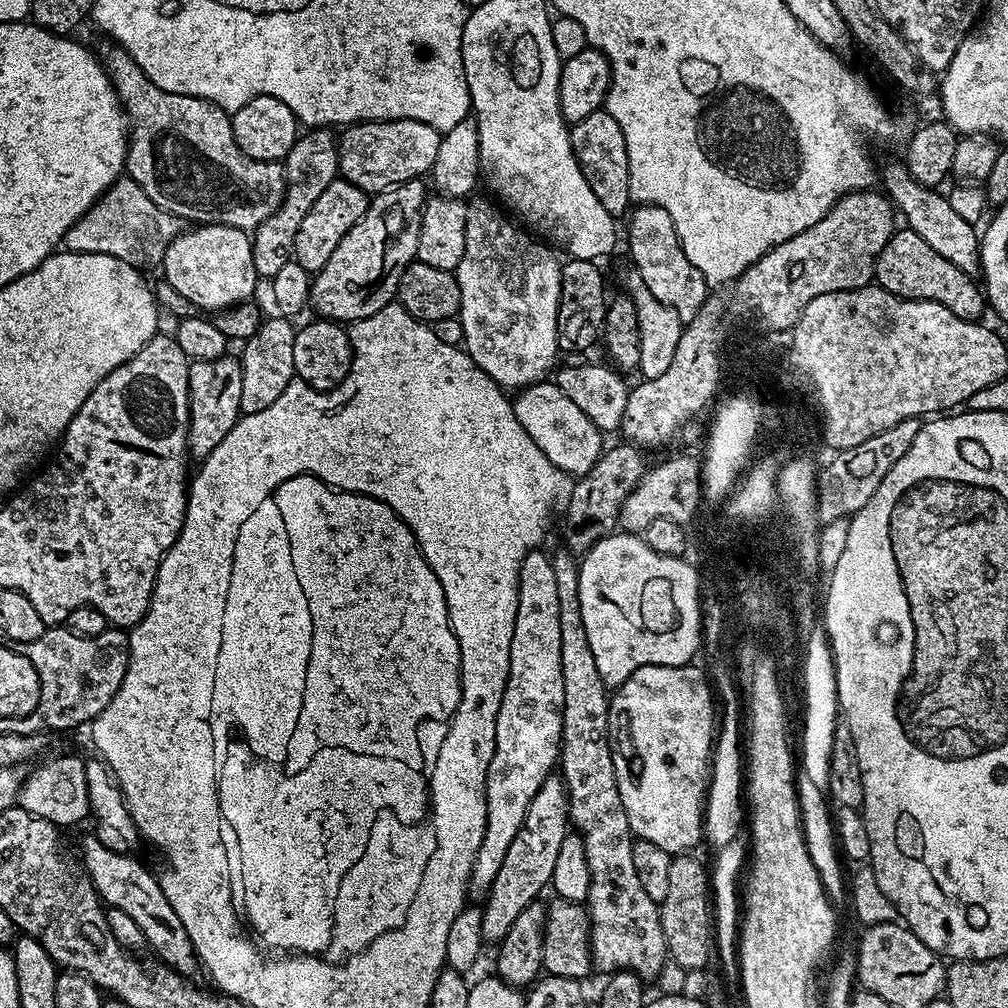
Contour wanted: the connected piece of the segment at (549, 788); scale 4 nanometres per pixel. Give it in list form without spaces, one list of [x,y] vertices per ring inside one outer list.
[[[553,774],[542,782],[538,794],[534,794],[526,818],[518,834],[514,834],[514,842],[510,842],[510,850],[506,850],[506,858],[502,858],[502,866],[487,890],[488,901],[482,904],[482,938],[489,945],[499,945],[500,940],[506,938],[511,924],[518,919],[518,914],[541,895],[544,887],[547,889],[551,885],[558,849],[569,834],[568,791],[563,779]]]

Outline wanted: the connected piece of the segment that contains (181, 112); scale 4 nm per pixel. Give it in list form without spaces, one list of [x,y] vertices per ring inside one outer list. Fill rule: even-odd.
[[[104,42],[98,48],[98,55],[110,82],[114,86],[116,96],[124,105],[124,115],[128,118],[128,153],[124,159],[126,175],[162,210],[180,217],[185,222],[201,224],[225,224],[235,228],[254,230],[284,200],[284,166],[274,160],[250,158],[250,154],[242,154],[238,150],[238,142],[234,142],[232,118],[223,112],[212,100],[194,98],[186,94],[170,94],[170,90],[162,90],[146,78],[146,74],[130,58],[126,49],[115,42]]]

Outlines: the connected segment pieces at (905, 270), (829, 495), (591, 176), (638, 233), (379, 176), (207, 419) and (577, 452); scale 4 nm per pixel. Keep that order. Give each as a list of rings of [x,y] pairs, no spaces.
[[[910,230],[893,231],[886,246],[878,254],[874,280],[890,294],[901,296],[903,300],[929,300],[938,302],[963,320],[979,321],[986,312],[986,296],[981,285],[973,277],[968,276],[954,262],[946,262],[942,254],[938,254],[928,243],[922,242],[918,234]]]
[[[919,419],[903,420],[890,430],[882,430],[874,434],[874,438],[866,438],[866,442],[858,442],[858,446],[839,449],[836,456],[828,465],[824,464],[819,473],[819,483],[816,489],[817,514],[821,525],[829,524],[835,520],[845,520],[855,516],[866,502],[878,490],[882,478],[886,478],[888,471],[910,450],[914,438],[918,438],[921,421]]]
[[[601,110],[590,114],[587,118],[582,118],[582,122],[571,125],[570,131],[574,158],[586,182],[590,182],[590,190],[594,190],[594,198],[598,198],[598,202],[602,202],[602,206],[606,206],[606,210],[614,218],[620,218],[620,215],[623,217],[629,211],[632,199],[630,198],[630,166],[626,154],[626,138],[622,138],[622,126],[614,122],[609,112]]]
[[[641,204],[631,209],[627,220],[628,252],[636,263],[633,264],[634,271],[640,275],[642,282],[646,282],[650,294],[654,294],[654,298],[658,298],[658,302],[664,306],[670,306],[670,310],[674,310],[682,322],[701,315],[703,308],[700,307],[710,292],[710,286],[704,281],[702,273],[686,258],[670,214],[653,204]]]
[[[366,120],[358,124],[349,124],[341,132],[344,133],[339,133],[338,136],[339,175],[369,194],[386,192],[389,188],[427,177],[434,166],[434,158],[438,158],[438,146],[442,135],[438,130],[434,130],[434,126],[413,120]]]
[[[225,354],[216,360],[194,360],[188,366],[188,454],[193,461],[203,462],[234,430],[241,418],[240,403],[242,402],[242,366],[235,355]]]
[[[541,382],[529,384],[527,388],[517,391],[512,400],[512,409],[522,422],[522,430],[538,442],[538,450],[554,462],[556,468],[561,468],[573,478],[579,478],[588,473],[600,457],[602,449],[606,444],[605,433],[601,432],[582,410],[554,382]]]

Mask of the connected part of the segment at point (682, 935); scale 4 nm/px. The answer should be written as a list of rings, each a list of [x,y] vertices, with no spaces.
[[[676,854],[670,862],[670,887],[666,898],[658,905],[664,937],[670,959],[687,970],[707,969],[708,959],[714,956],[713,897],[710,895],[710,876],[692,854]]]

